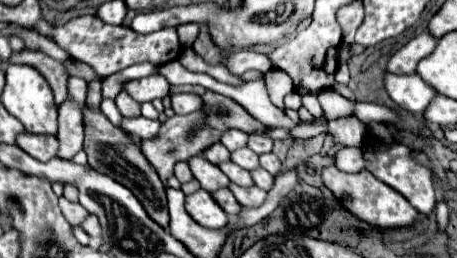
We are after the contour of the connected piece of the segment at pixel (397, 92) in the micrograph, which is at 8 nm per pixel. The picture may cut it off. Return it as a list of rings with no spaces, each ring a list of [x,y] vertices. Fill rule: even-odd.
[[[388,73],[384,79],[386,91],[392,97],[392,101],[410,113],[424,113],[430,101],[438,95],[426,81],[422,81],[420,75],[392,75]]]

